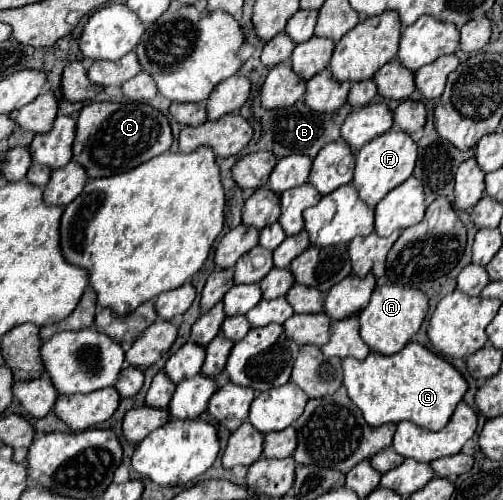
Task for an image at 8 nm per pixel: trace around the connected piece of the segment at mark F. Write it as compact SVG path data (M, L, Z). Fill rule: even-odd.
M389 129L385 135L365 143L359 151L357 151L357 167L355 167L355 175L353 175L353 185L359 191L359 197L369 205L375 207L389 191L393 191L397 185L401 185L415 167L417 161L417 143L411 139L411 135L407 135L405 131L399 129Z

